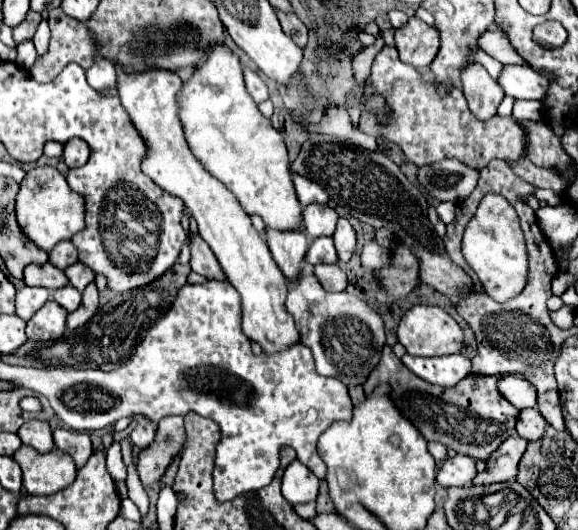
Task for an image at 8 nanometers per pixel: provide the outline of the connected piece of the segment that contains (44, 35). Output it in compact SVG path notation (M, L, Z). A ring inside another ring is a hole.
M41 20L39 28L35 32L33 44L35 44L39 56L43 56L43 52L47 52L47 44L49 44L49 26L47 26L47 20Z

